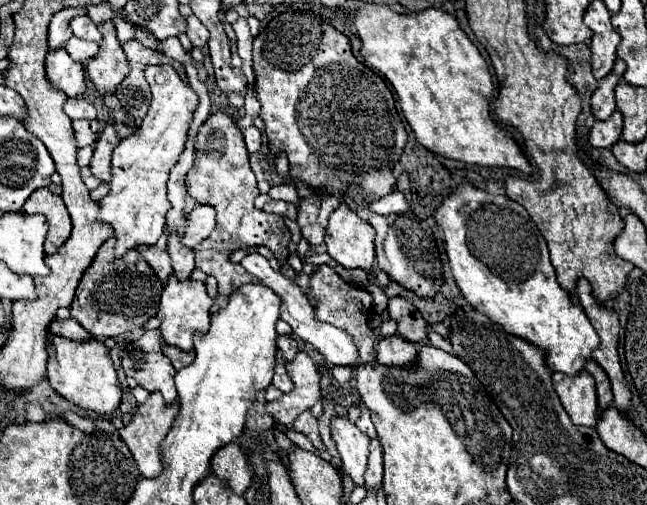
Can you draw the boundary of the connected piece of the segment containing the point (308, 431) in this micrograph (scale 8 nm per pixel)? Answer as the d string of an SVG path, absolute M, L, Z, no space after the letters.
M309 410L303 412L303 414L291 424L291 430L297 430L297 432L305 434L305 436L311 440L311 444L313 444L315 448L325 450L325 444L323 444L321 436L319 436L319 430L317 430L317 418L315 418Z

